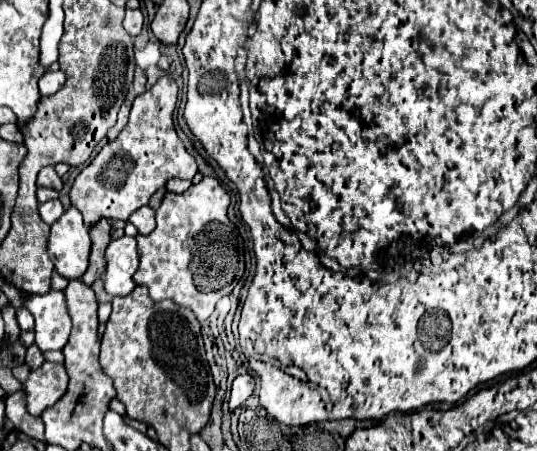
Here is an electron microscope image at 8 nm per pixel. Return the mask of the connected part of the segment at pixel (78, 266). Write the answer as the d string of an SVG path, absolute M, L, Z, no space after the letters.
M75 208L65 210L65 214L51 226L49 236L49 256L67 280L79 280L89 266L91 238L85 228L81 214Z

